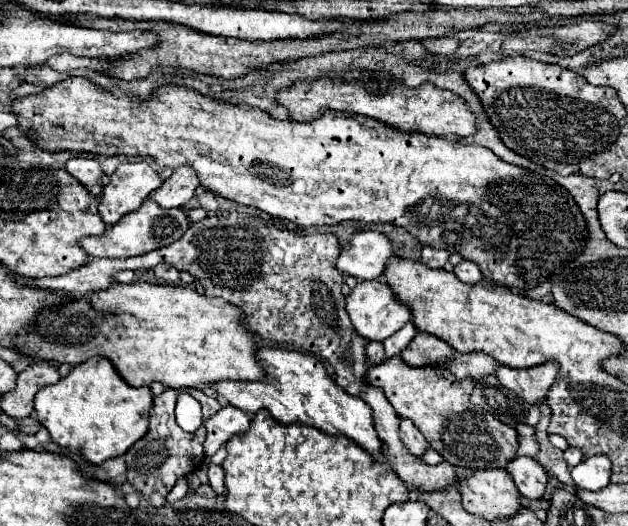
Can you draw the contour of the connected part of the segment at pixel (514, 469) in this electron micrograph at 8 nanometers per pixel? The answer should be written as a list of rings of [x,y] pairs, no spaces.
[[[519,456],[513,462],[509,462],[505,470],[511,474],[515,486],[525,498],[529,500],[543,498],[545,486],[547,486],[547,472],[543,470],[541,464],[537,464],[531,458]]]

